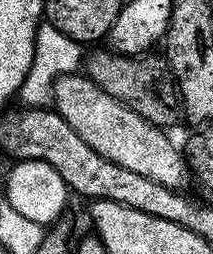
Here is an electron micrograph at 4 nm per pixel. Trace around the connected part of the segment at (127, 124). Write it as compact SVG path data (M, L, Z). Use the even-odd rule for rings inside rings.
M46 23L40 24L35 33L32 63L27 78L19 88L18 100L23 100L27 109L42 109L52 105L57 114L98 155L169 189L184 190L184 186L191 181L190 166L182 150L173 147L162 128L137 115L130 105L105 93L87 76L66 75L84 64L83 49L84 46L69 39L65 31L57 31L57 27Z

